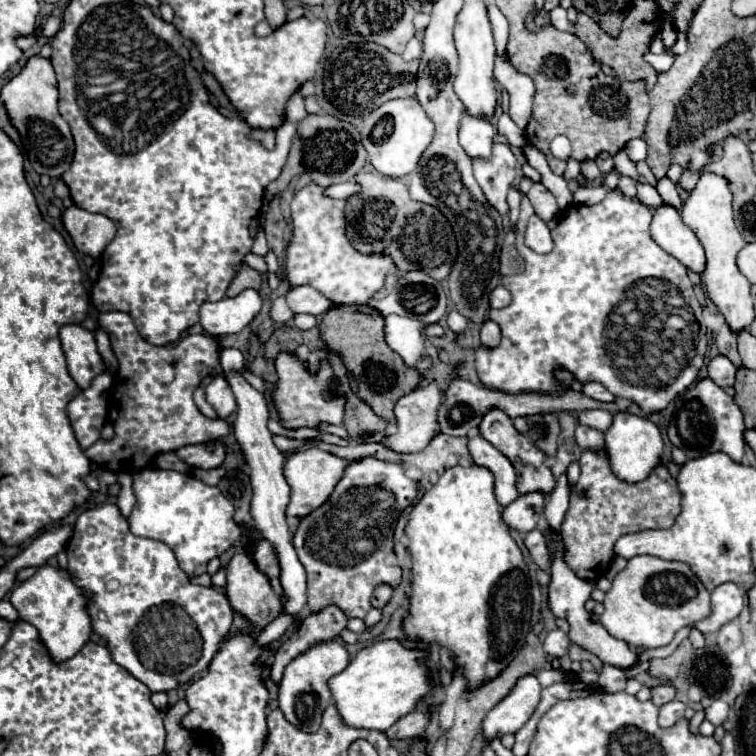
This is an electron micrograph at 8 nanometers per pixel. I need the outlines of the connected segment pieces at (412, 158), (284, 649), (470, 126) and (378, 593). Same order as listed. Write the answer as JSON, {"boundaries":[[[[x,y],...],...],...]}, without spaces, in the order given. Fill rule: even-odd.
{"boundaries":[[[[416,97],[392,99],[380,105],[378,109],[360,117],[358,129],[362,133],[362,145],[368,151],[370,163],[378,173],[386,177],[402,177],[416,171],[420,155],[424,153],[428,143],[432,143],[434,135],[434,123]]],[[[330,605],[326,609],[322,609],[320,613],[312,613],[308,615],[298,629],[280,645],[280,649],[276,651],[274,657],[274,665],[272,665],[272,681],[278,683],[282,679],[282,673],[286,669],[286,665],[296,659],[296,655],[302,655],[304,651],[308,651],[308,647],[314,647],[316,643],[334,639],[340,635],[342,629],[346,629],[346,615]]],[[[464,113],[460,125],[460,145],[464,147],[468,157],[488,159],[488,155],[492,155],[496,133],[496,127],[486,119],[470,117],[468,113]]],[[[378,585],[372,595],[372,607],[382,609],[392,599],[392,587],[390,585]]]]}

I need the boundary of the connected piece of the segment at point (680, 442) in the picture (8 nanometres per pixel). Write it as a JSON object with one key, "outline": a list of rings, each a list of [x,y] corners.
{"outline":[[[704,377],[696,383],[696,387],[686,389],[686,393],[676,403],[674,421],[668,429],[670,441],[680,447],[688,459],[702,457],[706,453],[724,451],[734,461],[742,461],[744,455],[744,419],[740,407],[734,403],[730,395],[724,393],[722,387],[718,387],[710,377]]]}

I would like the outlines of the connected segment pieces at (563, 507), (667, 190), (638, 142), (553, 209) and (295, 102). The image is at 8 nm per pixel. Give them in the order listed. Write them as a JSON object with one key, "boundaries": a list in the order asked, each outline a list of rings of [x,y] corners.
{"boundaries":[[[[562,473],[556,479],[556,487],[554,487],[554,491],[550,493],[550,497],[546,499],[546,505],[544,505],[546,521],[548,521],[550,529],[554,529],[554,531],[558,531],[558,527],[562,525],[562,519],[568,511],[568,495],[570,495],[568,477],[566,477],[566,473]]],[[[664,177],[664,179],[658,181],[656,191],[660,193],[660,197],[664,199],[666,205],[670,205],[670,207],[674,207],[674,209],[680,209],[680,207],[682,207],[682,201],[680,201],[680,195],[678,195],[678,191],[676,191],[676,185],[674,185],[668,177]]],[[[630,139],[624,149],[626,149],[632,163],[638,163],[638,161],[646,159],[646,143],[644,143],[644,139]]],[[[534,183],[532,185],[532,189],[528,191],[528,199],[530,199],[536,215],[542,221],[550,221],[550,219],[556,217],[556,213],[560,213],[556,197],[542,183]]],[[[296,93],[290,97],[290,101],[286,105],[286,119],[300,123],[300,119],[304,119],[304,117],[308,117],[308,111],[304,107],[304,97],[300,93]]]]}

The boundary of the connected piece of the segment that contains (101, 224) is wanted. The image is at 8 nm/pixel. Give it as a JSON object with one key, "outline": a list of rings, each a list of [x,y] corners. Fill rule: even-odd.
{"outline":[[[76,205],[68,207],[62,213],[62,223],[64,223],[64,229],[68,231],[68,235],[72,237],[74,247],[80,253],[92,255],[92,257],[100,257],[104,247],[116,235],[116,225],[108,217],[104,217],[100,213],[84,211]]]}

